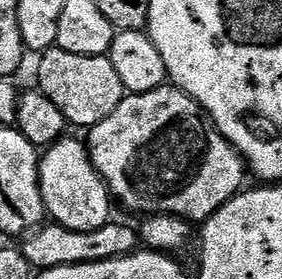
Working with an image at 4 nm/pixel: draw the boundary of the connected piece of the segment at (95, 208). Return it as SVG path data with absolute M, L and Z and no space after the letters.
M62 137L41 155L38 183L42 202L47 215L57 225L76 232L96 232L96 228L104 228L112 220L112 199L104 180L92 164L87 143L70 137Z

